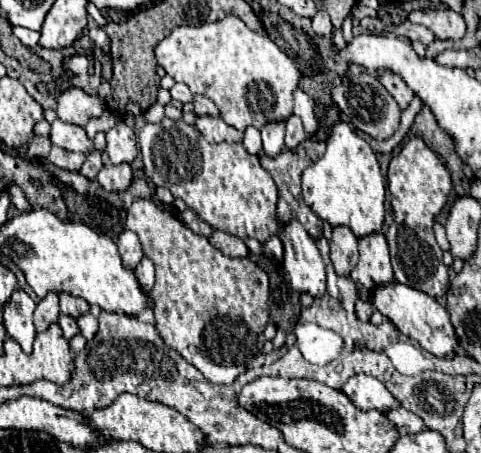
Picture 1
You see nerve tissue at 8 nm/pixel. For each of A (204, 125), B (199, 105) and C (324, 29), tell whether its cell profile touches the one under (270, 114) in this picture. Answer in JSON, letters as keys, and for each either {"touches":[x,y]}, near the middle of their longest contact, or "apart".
{"A":{"touches":[229,124]},"B":{"touches":[211,101]},"C":"apart"}

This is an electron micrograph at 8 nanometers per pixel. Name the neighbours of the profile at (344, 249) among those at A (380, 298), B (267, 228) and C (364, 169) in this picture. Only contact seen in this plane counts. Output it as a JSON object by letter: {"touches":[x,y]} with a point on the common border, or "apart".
{"A":"apart","B":"apart","C":{"touches":[349,229]}}

